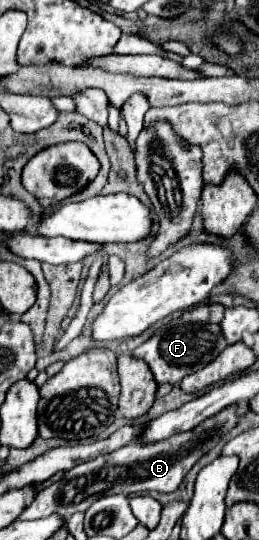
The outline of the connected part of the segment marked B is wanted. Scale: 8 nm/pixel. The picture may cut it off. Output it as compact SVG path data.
M236 404L224 408L218 412L218 416L210 416L210 420L204 420L198 424L198 428L192 428L190 432L180 432L170 436L168 440L162 440L158 444L144 444L142 440L130 442L106 456L94 458L90 462L82 462L74 466L68 474L64 474L62 480L50 484L38 498L30 504L30 508L24 510L20 518L24 520L34 520L48 516L52 512L62 514L62 516L72 516L76 512L84 512L102 496L110 494L136 494L136 492L174 492L182 484L184 476L188 470L206 454L210 452L230 430L236 428L240 420L240 414L236 410Z

